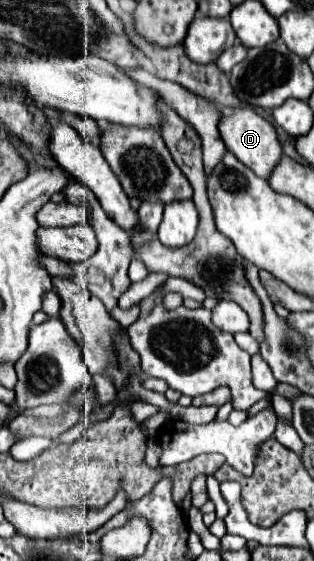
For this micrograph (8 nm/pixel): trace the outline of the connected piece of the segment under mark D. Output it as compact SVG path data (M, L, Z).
M236 108L234 110L234 116L224 116L222 122L220 122L220 134L222 134L222 140L224 144L228 144L226 148L244 164L248 166L256 176L268 180L272 170L276 168L276 164L280 162L282 158L282 146L280 146L280 140L276 136L276 130L274 126L264 120L262 116L258 116L254 110L250 108Z

